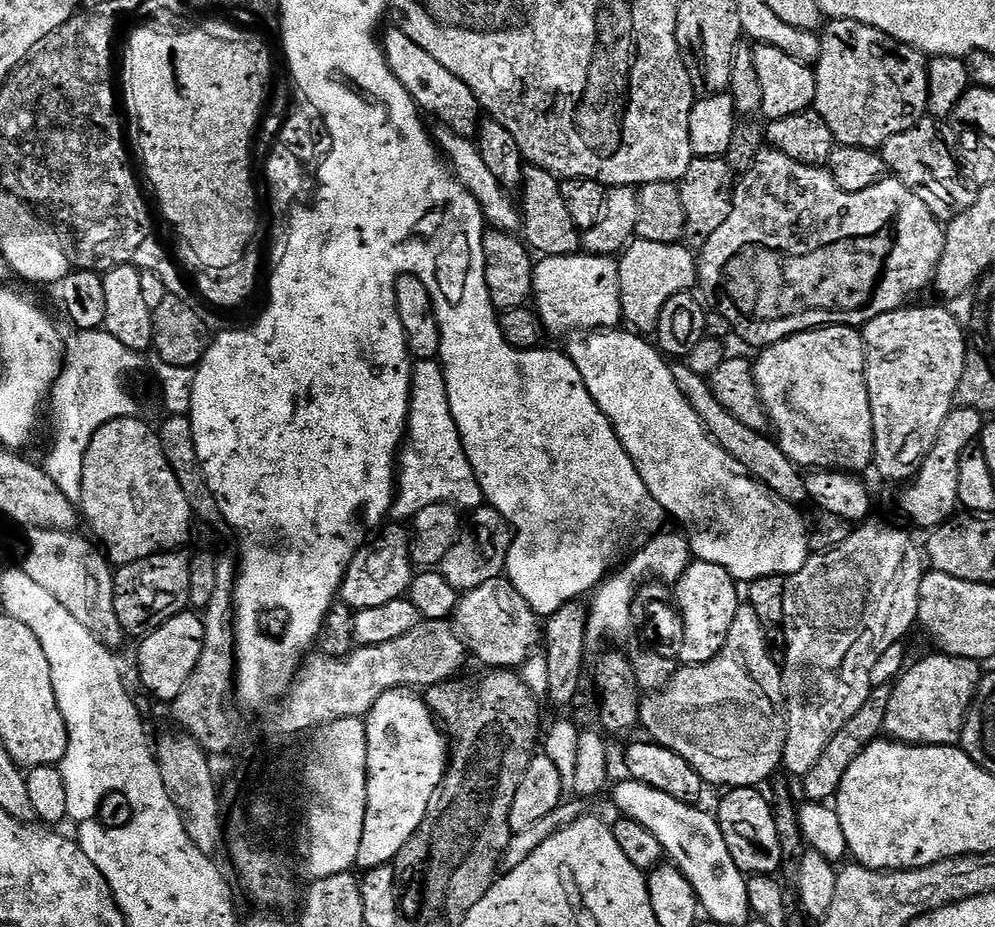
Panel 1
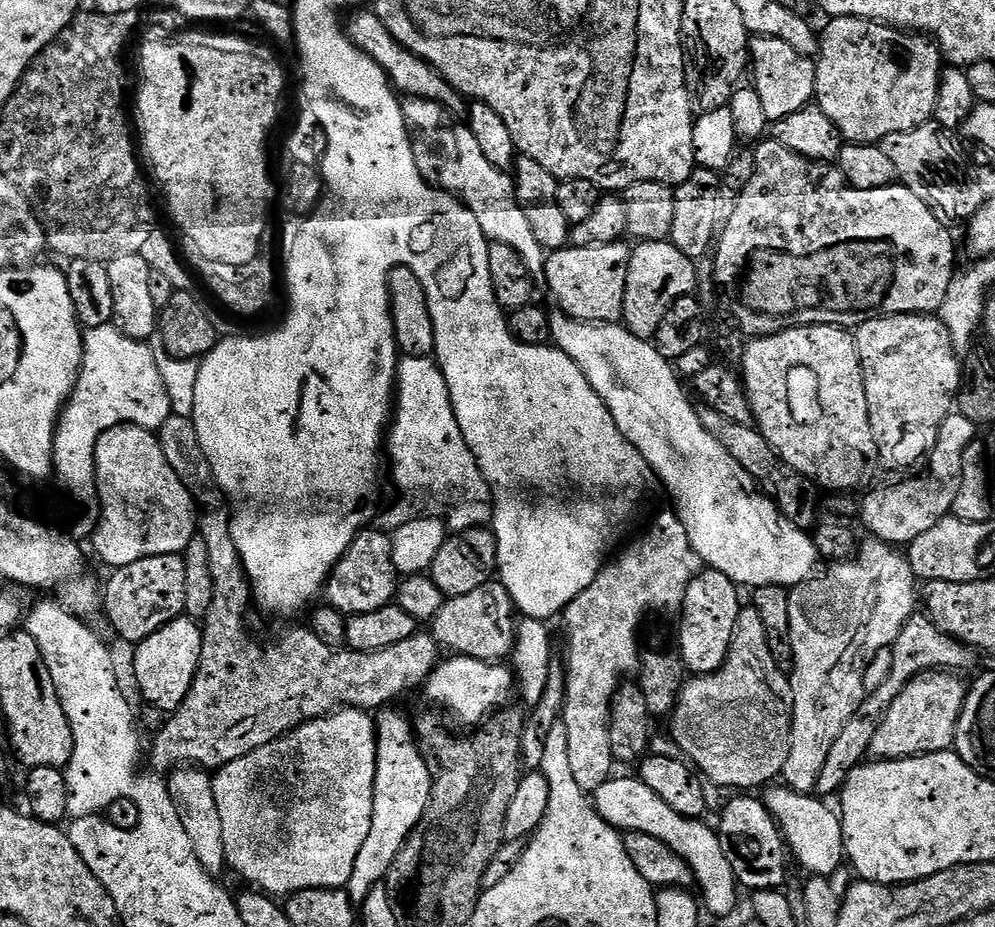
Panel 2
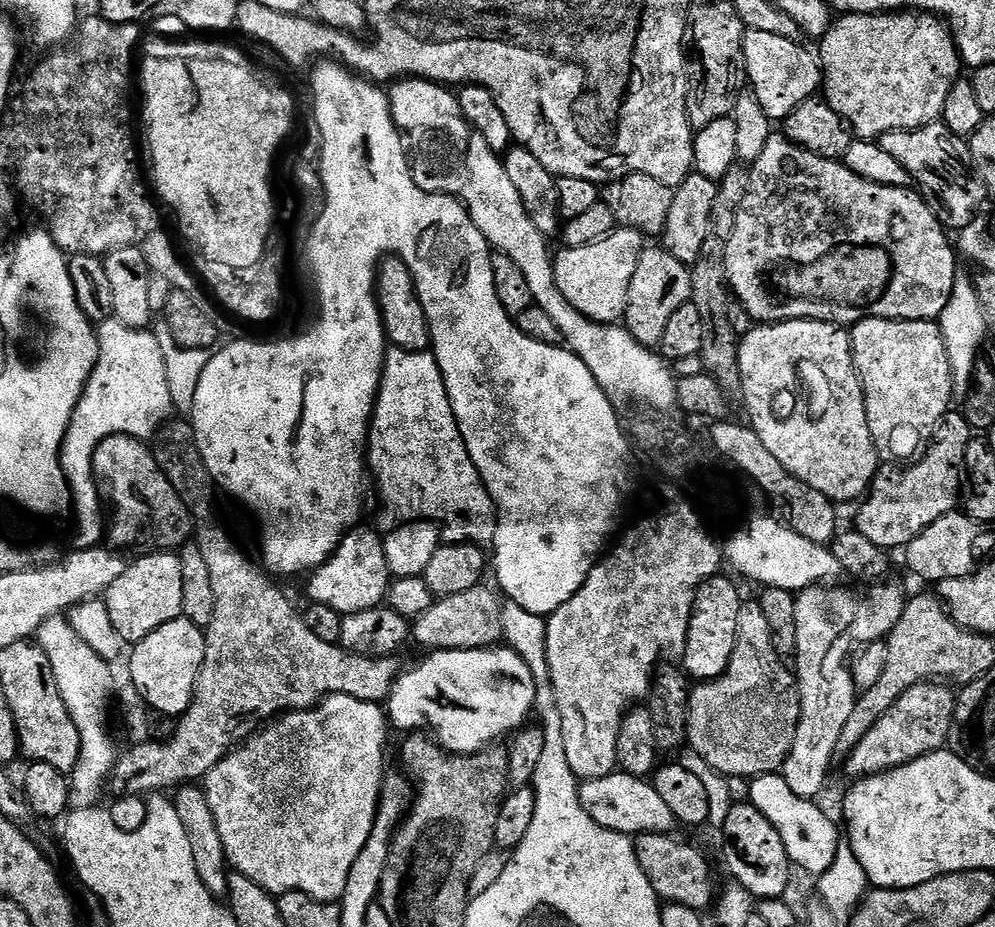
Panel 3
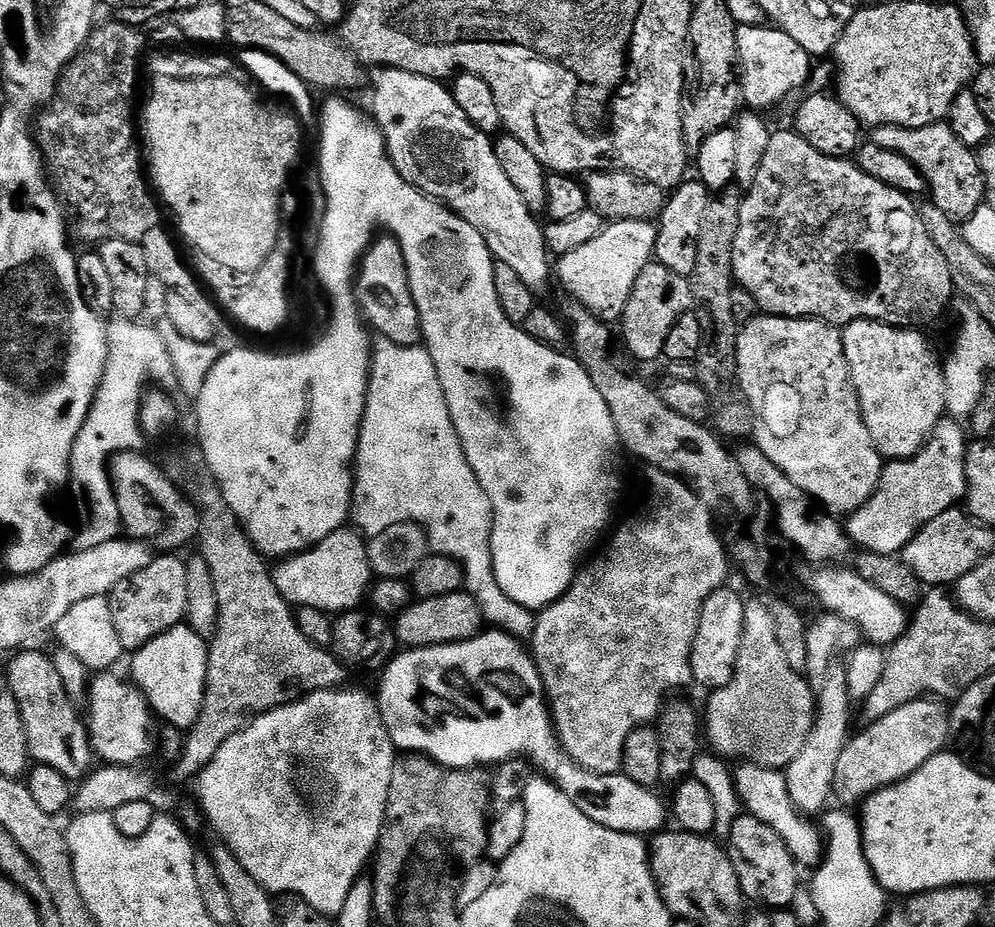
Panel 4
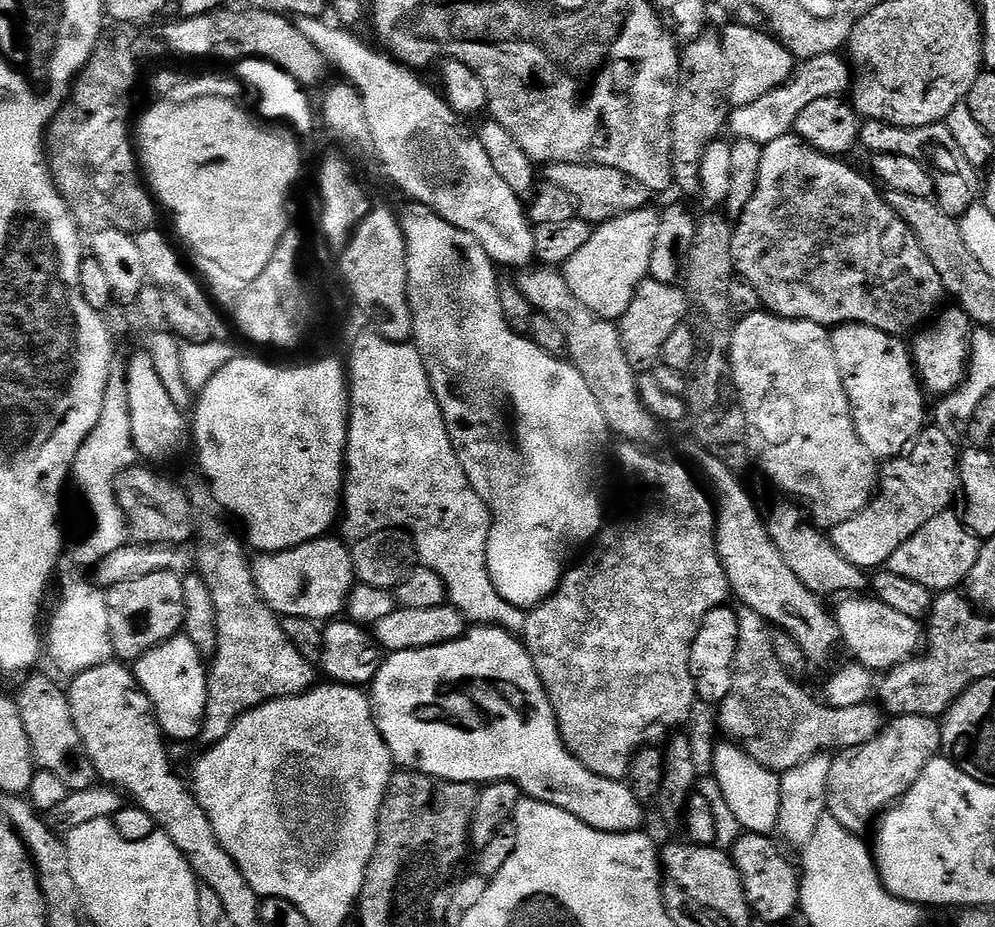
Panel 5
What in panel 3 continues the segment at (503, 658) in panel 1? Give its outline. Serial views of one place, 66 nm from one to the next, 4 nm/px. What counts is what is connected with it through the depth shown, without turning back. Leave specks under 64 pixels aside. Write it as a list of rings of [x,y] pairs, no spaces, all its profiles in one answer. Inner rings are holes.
[[[477,586],[466,590],[466,594],[454,594],[437,599],[430,606],[430,610],[426,610],[411,625],[411,639],[428,648],[424,650],[474,650],[499,645],[502,640],[500,631],[502,600],[495,591],[492,593],[490,589],[484,587]]]

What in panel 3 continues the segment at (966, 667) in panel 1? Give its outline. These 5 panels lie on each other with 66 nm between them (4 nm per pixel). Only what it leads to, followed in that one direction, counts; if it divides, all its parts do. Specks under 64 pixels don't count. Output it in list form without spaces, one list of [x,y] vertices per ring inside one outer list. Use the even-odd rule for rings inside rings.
[[[940,682],[915,684],[906,690],[906,694],[902,694],[902,698],[898,698],[898,702],[894,702],[894,706],[890,706],[874,726],[870,726],[870,734],[866,734],[866,738],[862,738],[862,742],[858,742],[848,755],[846,767],[852,778],[877,776],[931,752],[941,751],[948,743],[956,709],[956,696],[951,690]]]

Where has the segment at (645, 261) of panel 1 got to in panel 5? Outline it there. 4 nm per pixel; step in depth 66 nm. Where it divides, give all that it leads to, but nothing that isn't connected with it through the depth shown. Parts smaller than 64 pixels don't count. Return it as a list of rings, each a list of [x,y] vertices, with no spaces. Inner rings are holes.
[[[651,278],[641,282],[634,294],[634,302],[630,302],[626,314],[618,321],[622,350],[626,350],[626,358],[630,358],[632,367],[644,370],[655,365],[660,360],[662,346],[666,346],[670,334],[674,334],[674,330],[685,323],[689,312],[690,301],[683,287]]]

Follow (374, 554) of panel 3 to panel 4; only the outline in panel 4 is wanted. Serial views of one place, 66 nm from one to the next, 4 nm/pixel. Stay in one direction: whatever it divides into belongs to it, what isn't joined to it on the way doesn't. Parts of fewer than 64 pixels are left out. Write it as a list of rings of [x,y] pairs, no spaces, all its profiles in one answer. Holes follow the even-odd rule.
[[[355,527],[340,528],[313,548],[281,559],[272,572],[278,594],[293,609],[313,608],[329,614],[351,612],[365,603],[374,583],[365,537]]]

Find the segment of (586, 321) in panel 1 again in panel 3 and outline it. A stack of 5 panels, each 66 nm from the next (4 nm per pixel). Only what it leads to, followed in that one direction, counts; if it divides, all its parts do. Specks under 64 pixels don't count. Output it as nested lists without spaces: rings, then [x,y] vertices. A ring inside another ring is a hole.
[[[617,227],[609,236],[603,236],[596,244],[577,248],[565,247],[564,252],[554,256],[554,278],[558,290],[586,318],[599,324],[614,324],[623,321],[626,310],[626,294],[634,266],[646,247],[645,237],[632,228]]]

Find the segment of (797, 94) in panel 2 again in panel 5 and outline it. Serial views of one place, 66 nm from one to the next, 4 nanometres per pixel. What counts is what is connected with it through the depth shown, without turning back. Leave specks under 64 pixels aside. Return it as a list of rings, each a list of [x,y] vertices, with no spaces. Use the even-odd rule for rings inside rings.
[[[732,24],[722,32],[724,49],[732,67],[730,101],[737,108],[758,102],[758,98],[770,94],[770,90],[782,86],[796,74],[798,61],[791,49],[775,35],[765,32],[759,32],[748,24]]]

